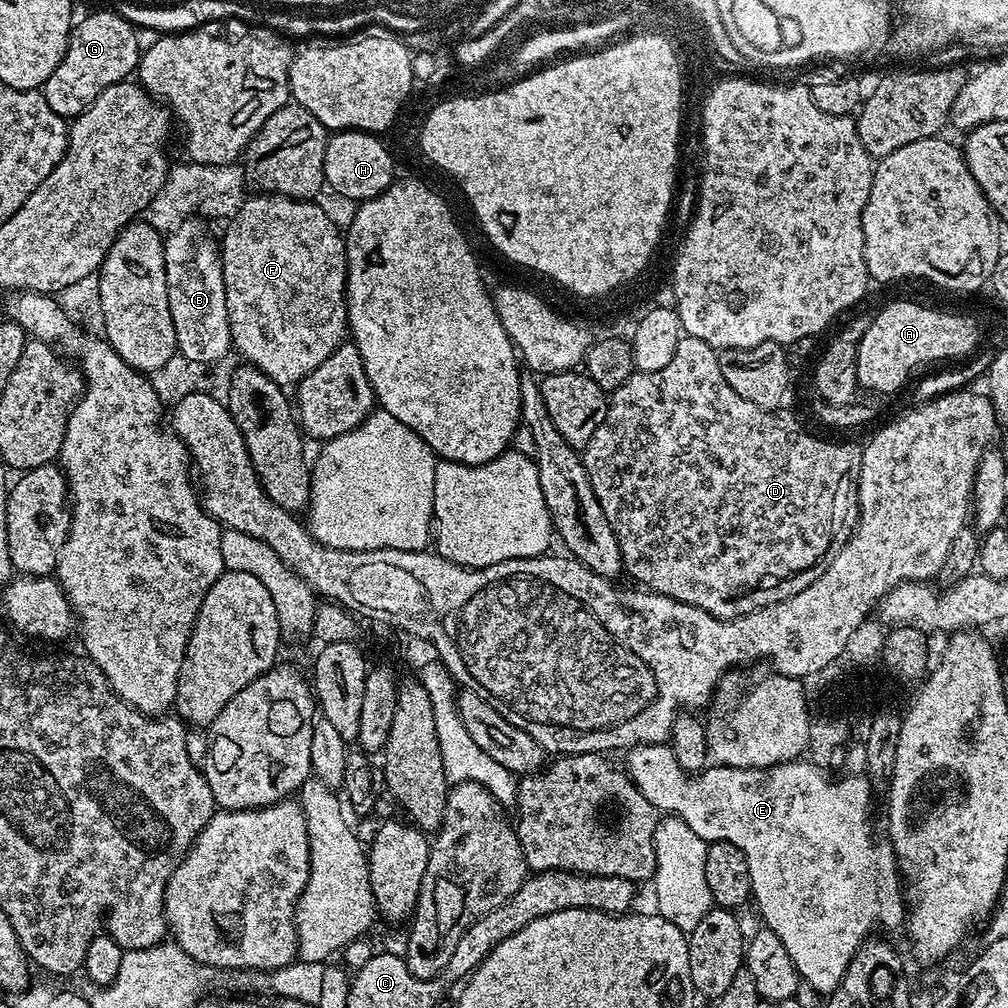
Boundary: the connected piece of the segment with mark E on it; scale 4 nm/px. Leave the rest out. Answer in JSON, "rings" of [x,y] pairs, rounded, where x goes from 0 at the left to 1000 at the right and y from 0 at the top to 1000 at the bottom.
{"rings":[[[662,737],[657,738],[631,738],[628,742],[622,743],[618,747],[619,755],[617,755],[617,761],[620,766],[623,767],[623,771],[629,776],[629,780],[633,780],[633,784],[637,784],[637,788],[640,789],[641,794],[648,798],[652,804],[652,807],[655,808],[666,808],[668,811],[675,811],[679,815],[688,823],[689,827],[692,827],[694,831],[698,834],[705,835],[709,833],[715,833],[716,835],[727,836],[728,839],[732,839],[733,843],[736,843],[736,846],[740,849],[740,856],[743,859],[744,863],[744,875],[746,876],[745,892],[749,895],[750,901],[754,904],[754,909],[756,912],[757,920],[763,921],[768,927],[772,927],[772,932],[776,935],[776,938],[780,938],[780,946],[784,946],[784,954],[792,962],[795,973],[804,978],[808,978],[808,982],[814,986],[824,986],[826,982],[835,974],[835,970],[839,966],[841,959],[843,958],[847,946],[854,938],[856,938],[858,933],[862,932],[866,928],[865,920],[868,917],[874,917],[877,921],[889,921],[898,916],[899,913],[899,890],[895,880],[895,870],[893,868],[893,862],[889,856],[889,848],[885,845],[884,837],[880,835],[874,835],[874,837],[868,837],[865,834],[865,785],[867,785],[866,779],[863,777],[860,769],[853,768],[853,770],[837,770],[834,774],[824,774],[815,763],[813,762],[810,758],[805,758],[802,755],[802,752],[795,752],[793,754],[785,754],[779,758],[773,758],[772,760],[764,760],[763,762],[719,762],[717,760],[703,760],[698,763],[697,766],[693,768],[684,768],[677,764],[677,760],[673,760],[673,752],[669,752],[669,744]]]}

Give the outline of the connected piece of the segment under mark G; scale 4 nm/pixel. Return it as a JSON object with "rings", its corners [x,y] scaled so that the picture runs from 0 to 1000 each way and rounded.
{"rings":[[[115,10],[91,12],[80,20],[78,17],[67,36],[62,62],[58,62],[54,73],[46,77],[42,88],[46,101],[50,101],[50,109],[64,117],[80,115],[101,89],[128,78],[138,68],[141,55],[141,43],[135,34],[133,25]]]}

